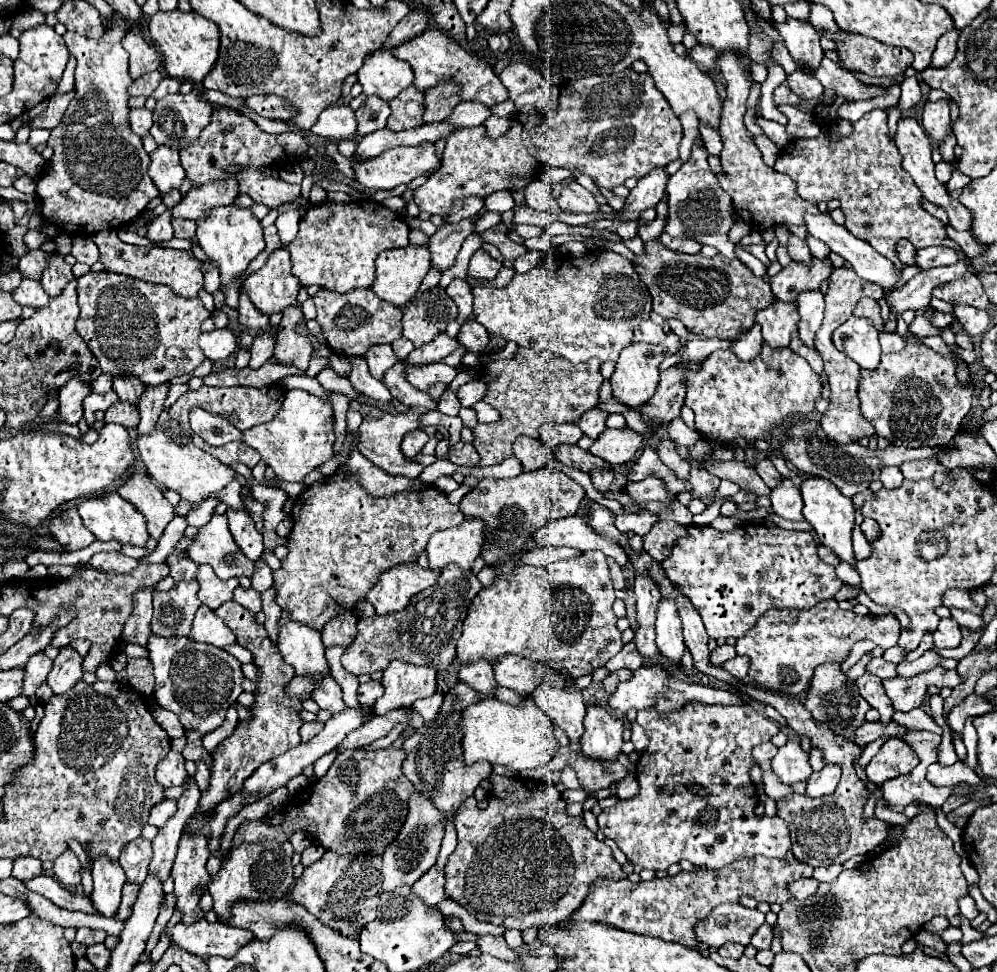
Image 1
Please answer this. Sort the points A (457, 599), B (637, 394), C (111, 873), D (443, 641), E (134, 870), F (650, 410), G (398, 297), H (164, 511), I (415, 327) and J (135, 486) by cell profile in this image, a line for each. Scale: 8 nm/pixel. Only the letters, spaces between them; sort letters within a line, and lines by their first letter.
A D
B
C
E
F
G
H J
I

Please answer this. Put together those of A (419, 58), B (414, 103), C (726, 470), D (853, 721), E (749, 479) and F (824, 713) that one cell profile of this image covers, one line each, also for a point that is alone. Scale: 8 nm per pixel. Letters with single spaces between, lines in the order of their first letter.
A
B
C E
D F

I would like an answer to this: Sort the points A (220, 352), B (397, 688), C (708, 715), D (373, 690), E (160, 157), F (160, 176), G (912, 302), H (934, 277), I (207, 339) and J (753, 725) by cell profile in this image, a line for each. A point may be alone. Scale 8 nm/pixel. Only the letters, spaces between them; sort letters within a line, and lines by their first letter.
A I
B
C J
D
E F
G H

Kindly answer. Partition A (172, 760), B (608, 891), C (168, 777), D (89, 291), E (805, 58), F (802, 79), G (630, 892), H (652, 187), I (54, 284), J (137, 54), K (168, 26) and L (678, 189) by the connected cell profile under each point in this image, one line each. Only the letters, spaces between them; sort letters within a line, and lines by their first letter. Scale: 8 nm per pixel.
A C
B G
D
E
F
H
I
J
K
L

